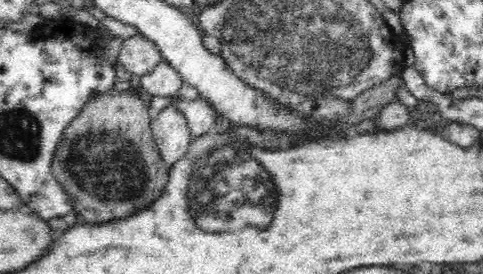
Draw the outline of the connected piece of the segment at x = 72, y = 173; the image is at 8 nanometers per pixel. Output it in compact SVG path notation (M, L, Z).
M111 91L89 99L63 131L51 170L69 194L73 212L85 223L105 223L135 215L161 197L170 167L159 154L147 109L146 97Z

